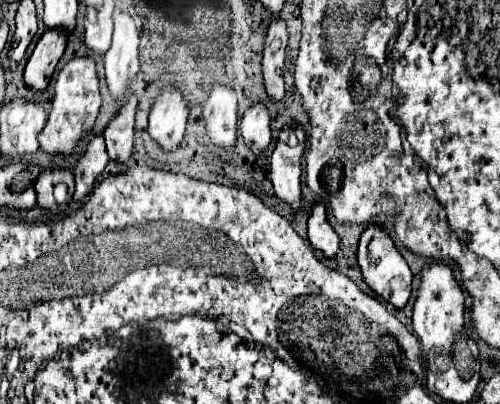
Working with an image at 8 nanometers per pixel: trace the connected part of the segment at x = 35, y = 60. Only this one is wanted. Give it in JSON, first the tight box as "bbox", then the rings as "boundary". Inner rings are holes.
{"bbox":[24,28,68,92],"boundary":[[[50,28],[40,36],[24,70],[24,82],[30,88],[40,92],[48,86],[54,74],[54,68],[64,54],[66,40],[68,40],[68,34],[62,28]]]}

